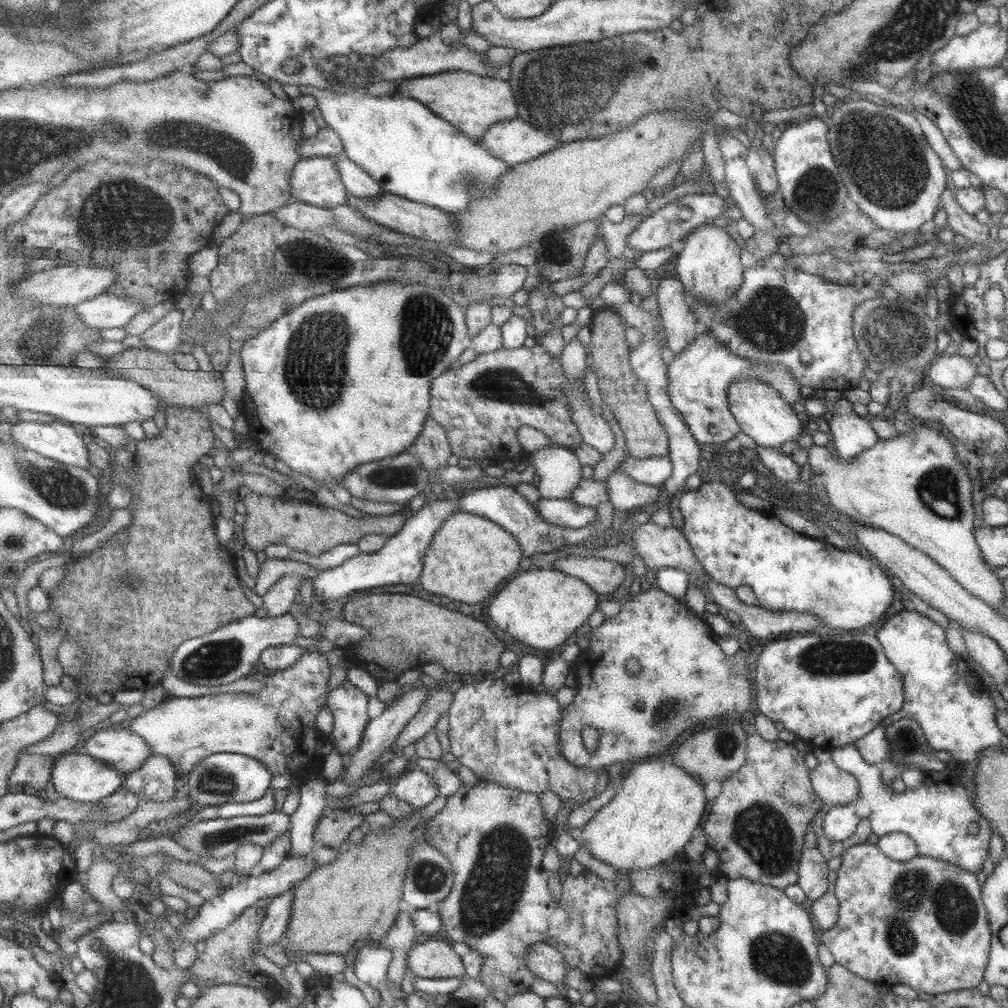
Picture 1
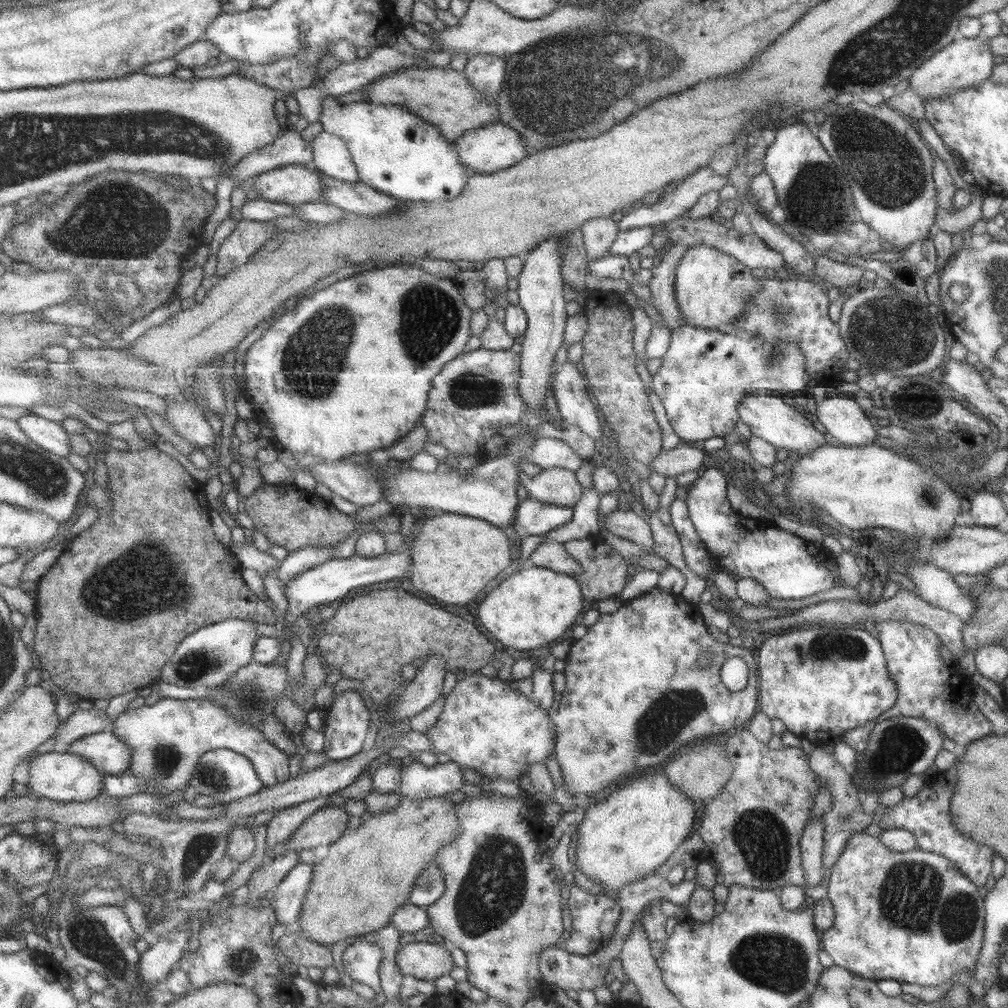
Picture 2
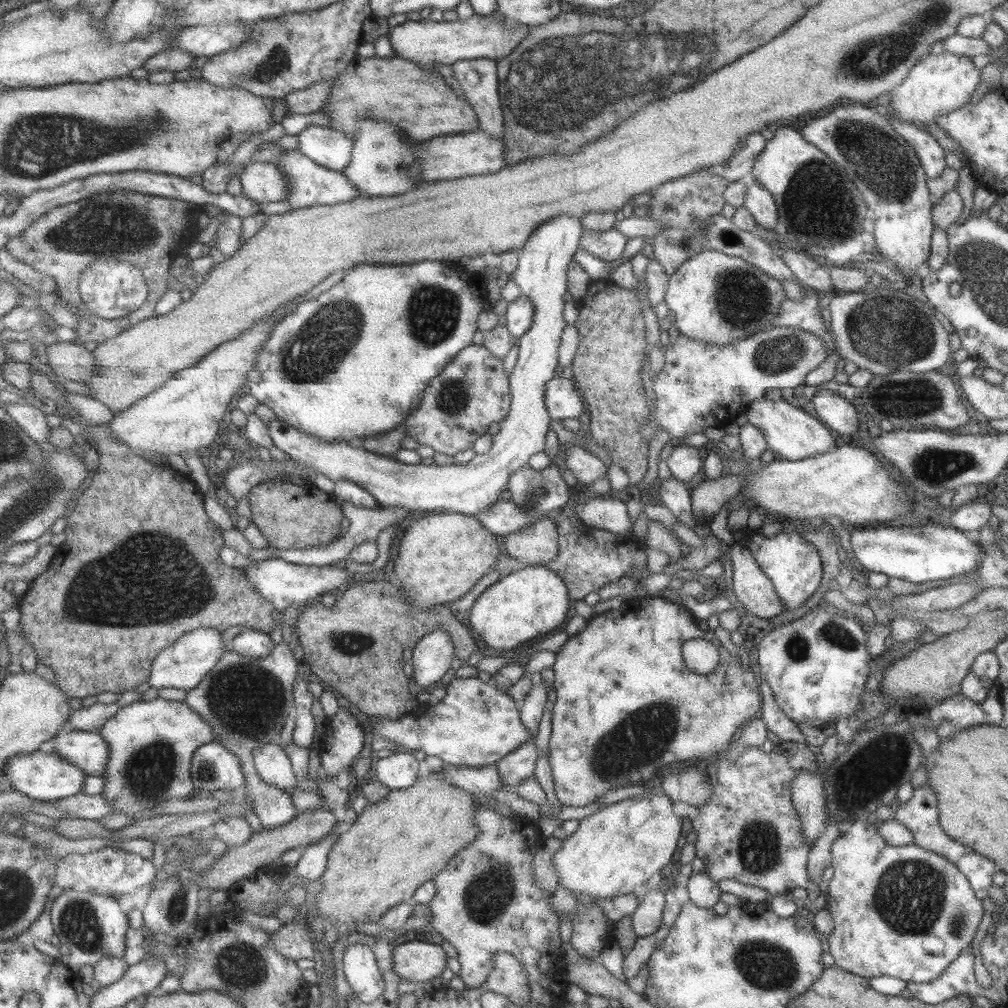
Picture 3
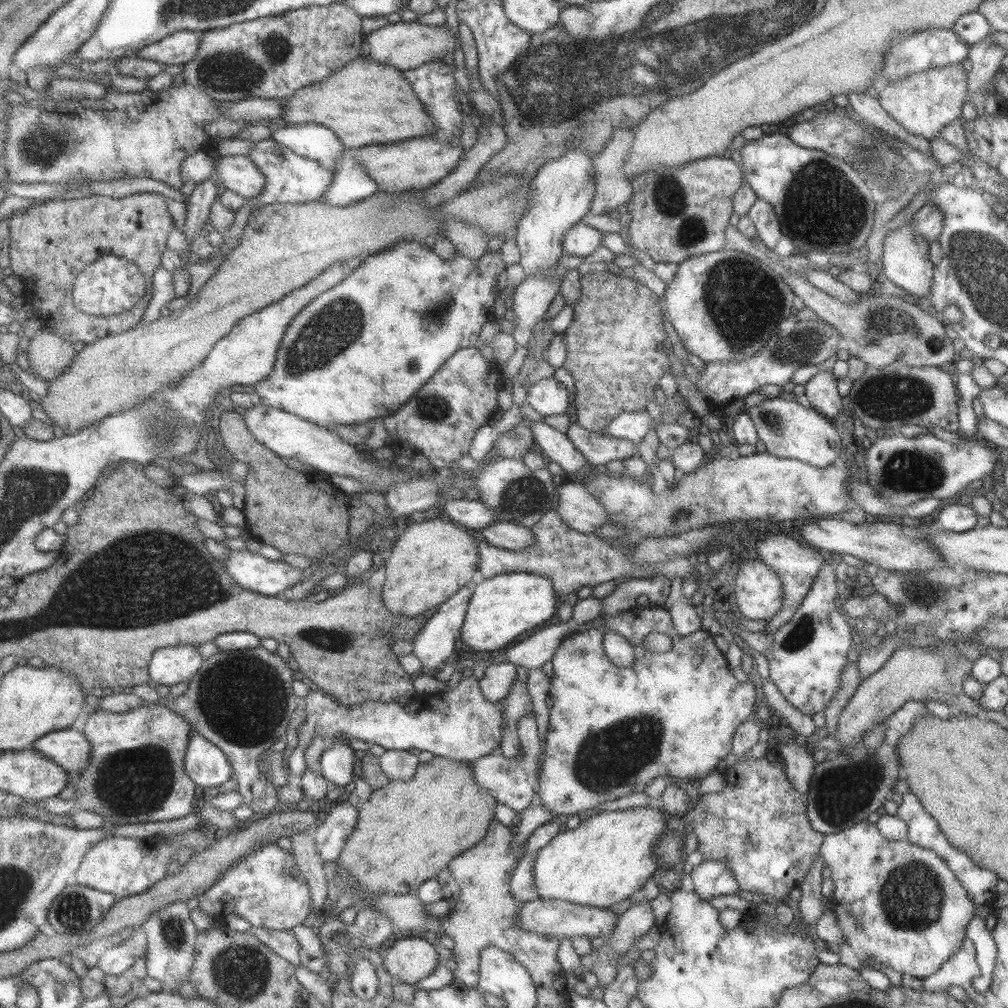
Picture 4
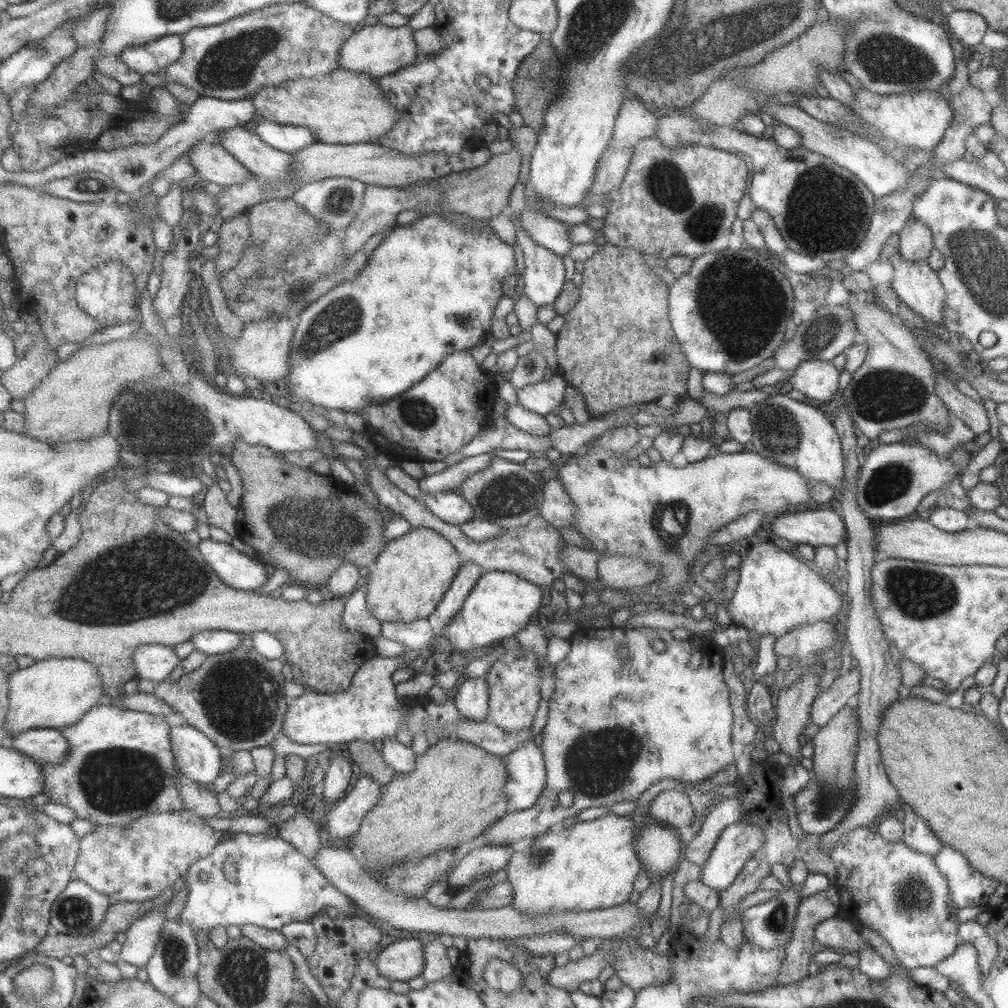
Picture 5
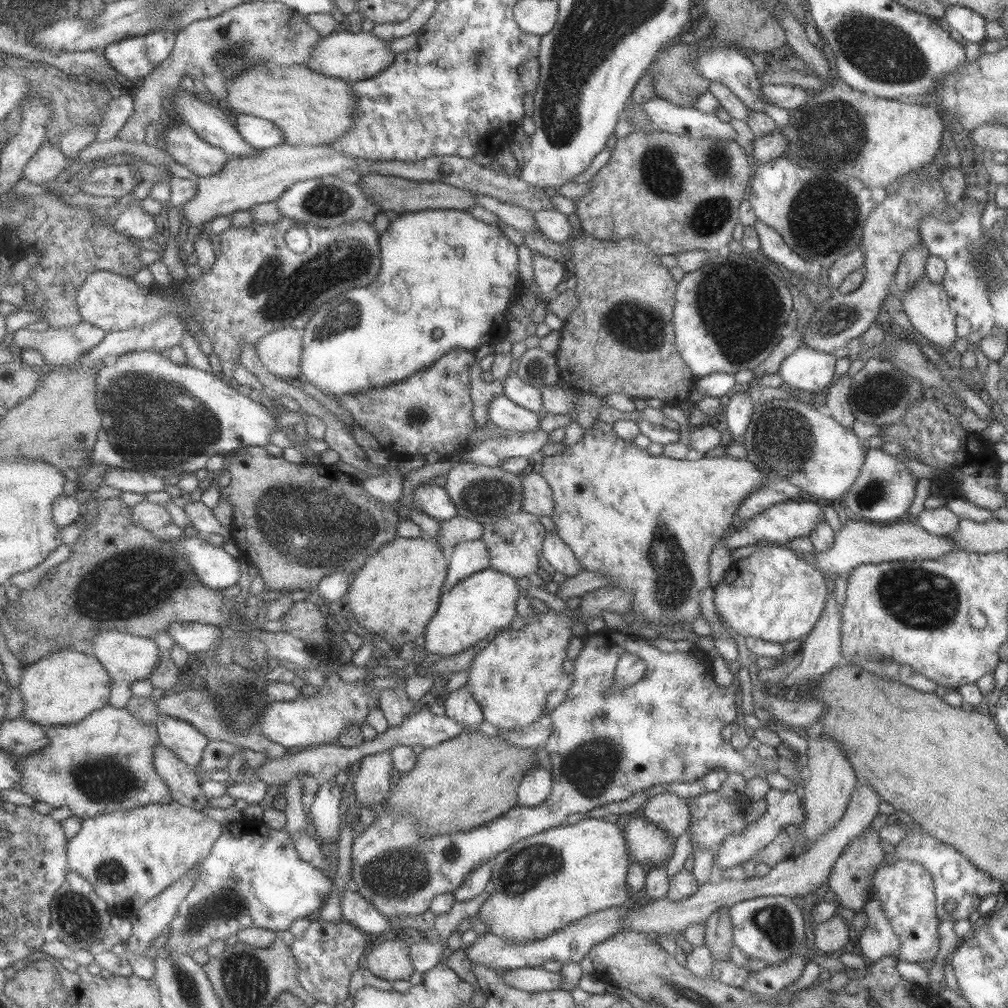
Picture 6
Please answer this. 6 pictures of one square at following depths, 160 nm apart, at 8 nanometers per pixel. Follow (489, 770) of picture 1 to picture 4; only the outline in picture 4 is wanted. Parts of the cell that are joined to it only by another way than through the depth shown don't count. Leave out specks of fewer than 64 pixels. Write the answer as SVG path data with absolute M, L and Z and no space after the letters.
M467 673L458 686L452 690L451 700L443 698L441 702L431 702L431 708L421 708L415 712L405 710L401 704L375 702L367 700L363 704L345 706L333 701L332 696L322 690L309 690L302 702L305 704L306 719L298 727L299 746L287 759L289 772L294 781L299 780L307 769L303 751L313 742L315 736L328 737L332 740L341 737L358 739L367 744L378 744L389 750L409 750L418 748L427 750L435 756L446 756L453 760L470 763L478 758L491 755L501 747L503 739L502 704L493 703L483 697L480 681Z

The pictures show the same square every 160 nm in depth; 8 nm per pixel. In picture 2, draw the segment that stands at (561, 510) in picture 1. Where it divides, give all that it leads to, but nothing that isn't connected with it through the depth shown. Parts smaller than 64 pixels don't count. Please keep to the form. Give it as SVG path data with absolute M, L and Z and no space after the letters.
M528 498L516 504L514 519L507 531L513 538L542 536L552 528L567 522L572 515L572 508L557 504L545 504L540 500Z

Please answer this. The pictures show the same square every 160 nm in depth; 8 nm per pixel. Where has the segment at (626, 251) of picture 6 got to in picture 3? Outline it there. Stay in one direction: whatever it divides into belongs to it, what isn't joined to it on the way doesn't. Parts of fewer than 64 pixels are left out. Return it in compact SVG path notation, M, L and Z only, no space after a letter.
M609 278L591 280L585 294L578 302L579 315L574 326L579 335L579 344L570 363L572 380L578 392L587 404L590 438L603 445L611 458L611 465L621 466L629 477L629 485L636 485L643 481L647 470L647 442L638 434L638 428L648 417L648 406L642 387L640 370L645 358L645 322L643 308L639 304L637 289L621 288L611 282Z

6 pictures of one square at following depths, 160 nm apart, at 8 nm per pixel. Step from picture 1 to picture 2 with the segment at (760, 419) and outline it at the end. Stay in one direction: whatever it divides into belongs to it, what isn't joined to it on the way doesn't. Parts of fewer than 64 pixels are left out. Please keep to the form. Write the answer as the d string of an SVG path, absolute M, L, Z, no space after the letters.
M749 394L741 399L737 407L739 420L747 425L751 434L766 440L776 449L795 452L799 457L809 454L819 446L825 445L823 434L817 430L805 412L795 405L787 405L775 394Z

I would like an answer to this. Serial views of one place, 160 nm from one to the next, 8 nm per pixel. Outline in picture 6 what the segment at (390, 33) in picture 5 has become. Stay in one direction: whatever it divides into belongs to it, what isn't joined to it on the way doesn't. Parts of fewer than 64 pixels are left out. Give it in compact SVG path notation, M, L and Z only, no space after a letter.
M344 29L335 30L327 35L312 50L306 66L311 70L323 73L325 76L334 76L341 80L360 81L376 77L385 70L395 59L396 54L389 50L390 41L381 40L372 31L358 33Z

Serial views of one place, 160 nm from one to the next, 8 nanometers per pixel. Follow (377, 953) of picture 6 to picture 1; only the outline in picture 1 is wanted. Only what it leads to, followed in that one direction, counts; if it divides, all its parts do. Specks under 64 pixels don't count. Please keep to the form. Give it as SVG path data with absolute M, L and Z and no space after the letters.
M431 939L415 945L408 953L409 969L421 978L462 977L467 972L450 940Z

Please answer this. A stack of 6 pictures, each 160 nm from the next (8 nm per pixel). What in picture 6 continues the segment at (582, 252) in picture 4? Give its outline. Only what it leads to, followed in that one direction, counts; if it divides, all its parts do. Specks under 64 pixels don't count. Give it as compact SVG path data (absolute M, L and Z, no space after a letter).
M476 194L476 204L497 214L501 218L501 222L510 225L522 235L528 231L538 232L535 227L535 221L533 221L533 212L529 212L513 204L509 205L507 202L483 194Z

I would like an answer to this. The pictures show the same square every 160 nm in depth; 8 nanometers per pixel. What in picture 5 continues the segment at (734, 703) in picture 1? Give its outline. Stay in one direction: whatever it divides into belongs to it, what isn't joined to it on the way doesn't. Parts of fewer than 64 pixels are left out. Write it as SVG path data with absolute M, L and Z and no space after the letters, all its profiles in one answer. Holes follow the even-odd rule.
M611 625L601 629L577 629L569 638L569 641L571 643L570 652L563 661L554 665L553 668L555 690L549 697L547 723L541 730L541 752L546 770L545 787L543 787L541 795L531 808L506 811L506 814L485 832L489 845L508 846L522 838L539 837L547 830L558 828L560 821L570 816L576 816L583 809L590 807L606 808L620 802L625 802L627 805L629 802L641 797L641 794L645 793L645 790L651 787L651 784L662 778L672 778L673 780L691 784L699 783L709 778L712 774L723 770L727 765L734 764L730 745L733 714L729 707L729 690L722 678L723 654L721 648L709 638L709 635L703 634L703 637L700 638L675 640L672 637L672 632L661 628L639 627L638 629L627 629ZM654 640L661 640L664 643L666 647L663 652L653 652L651 645ZM618 648L627 651L627 655L629 655L629 660L625 664L619 664L619 660L617 660ZM564 790L569 790L573 795L573 802L571 802L569 808L559 807L557 803L557 794Z

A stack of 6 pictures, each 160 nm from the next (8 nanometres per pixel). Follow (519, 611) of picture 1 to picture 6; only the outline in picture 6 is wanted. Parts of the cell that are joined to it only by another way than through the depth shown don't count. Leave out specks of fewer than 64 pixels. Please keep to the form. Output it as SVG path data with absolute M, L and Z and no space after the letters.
M489 567L455 584L442 594L438 611L426 626L425 648L437 657L454 656L473 645L485 644L508 628L515 616L515 599L521 595L507 573Z

